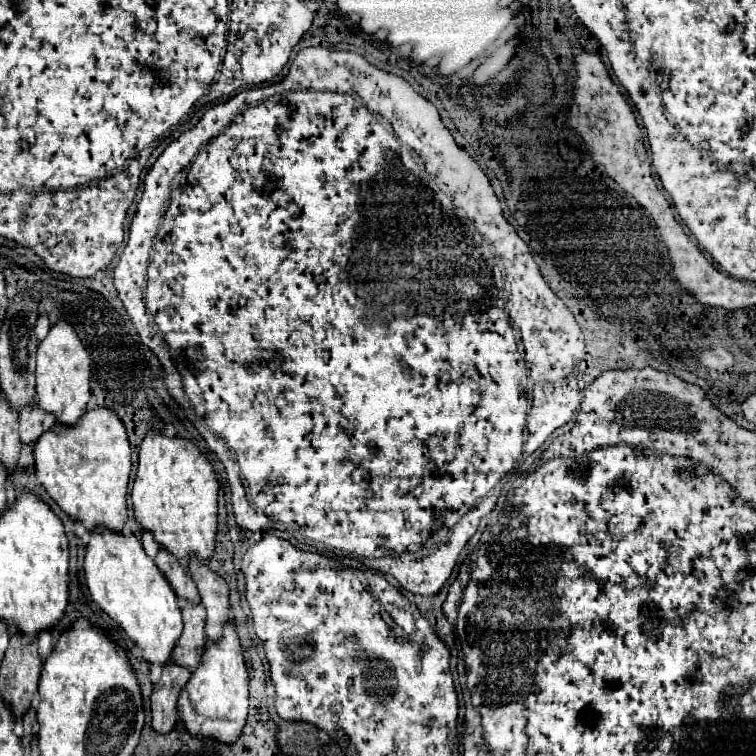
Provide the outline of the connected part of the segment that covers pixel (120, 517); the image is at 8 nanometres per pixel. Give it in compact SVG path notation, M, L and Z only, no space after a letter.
M96 408L84 414L76 426L56 424L40 436L34 446L36 478L62 512L82 522L88 532L98 526L110 532L122 532L128 520L126 492L132 470L130 454L132 450L122 420L112 410Z

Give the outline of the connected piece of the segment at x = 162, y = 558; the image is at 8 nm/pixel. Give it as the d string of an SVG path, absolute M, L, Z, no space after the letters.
M160 548L160 554L158 554L158 558L156 558L156 566L158 566L160 572L166 576L168 584L172 586L172 590L176 592L176 596L178 596L180 600L200 602L196 584L194 584L194 580L190 578L188 568L186 568L182 562L178 562L174 556L170 556L166 550Z

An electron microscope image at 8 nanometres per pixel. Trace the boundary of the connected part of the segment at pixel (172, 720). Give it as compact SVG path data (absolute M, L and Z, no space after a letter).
M168 662L162 670L160 682L154 686L152 692L152 730L158 734L168 734L178 724L178 710L176 702L190 678L190 672L182 666Z

